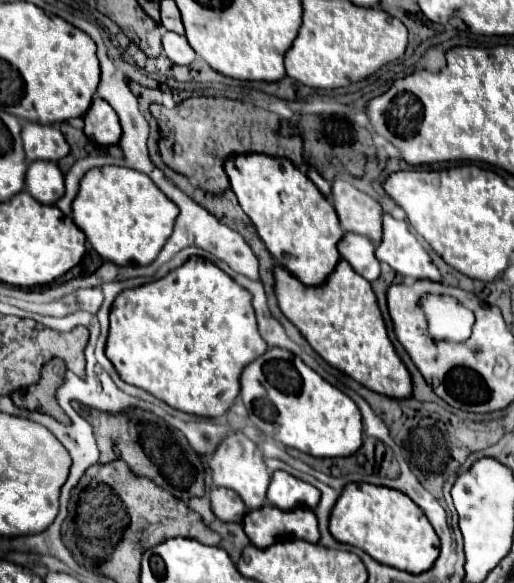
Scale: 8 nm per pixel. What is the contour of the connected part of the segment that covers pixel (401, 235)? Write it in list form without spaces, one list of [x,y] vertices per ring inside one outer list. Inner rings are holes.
[[[389,213],[383,215],[383,241],[375,255],[405,277],[441,281],[439,269],[433,265],[419,239],[411,233],[409,225],[393,219]]]

